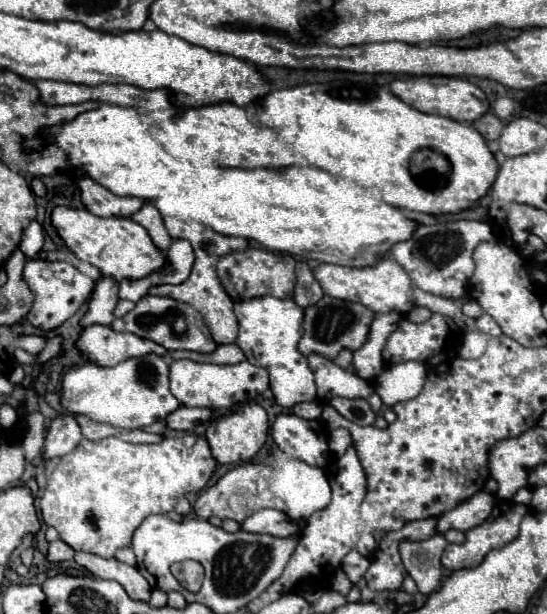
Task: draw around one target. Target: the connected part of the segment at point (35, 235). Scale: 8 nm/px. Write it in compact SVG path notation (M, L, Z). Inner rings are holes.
M35 220L35 222L31 222L31 224L27 226L27 230L23 232L19 250L21 250L27 258L33 258L33 256L37 256L37 252L43 248L43 240L45 240L43 228L41 228L41 224Z

